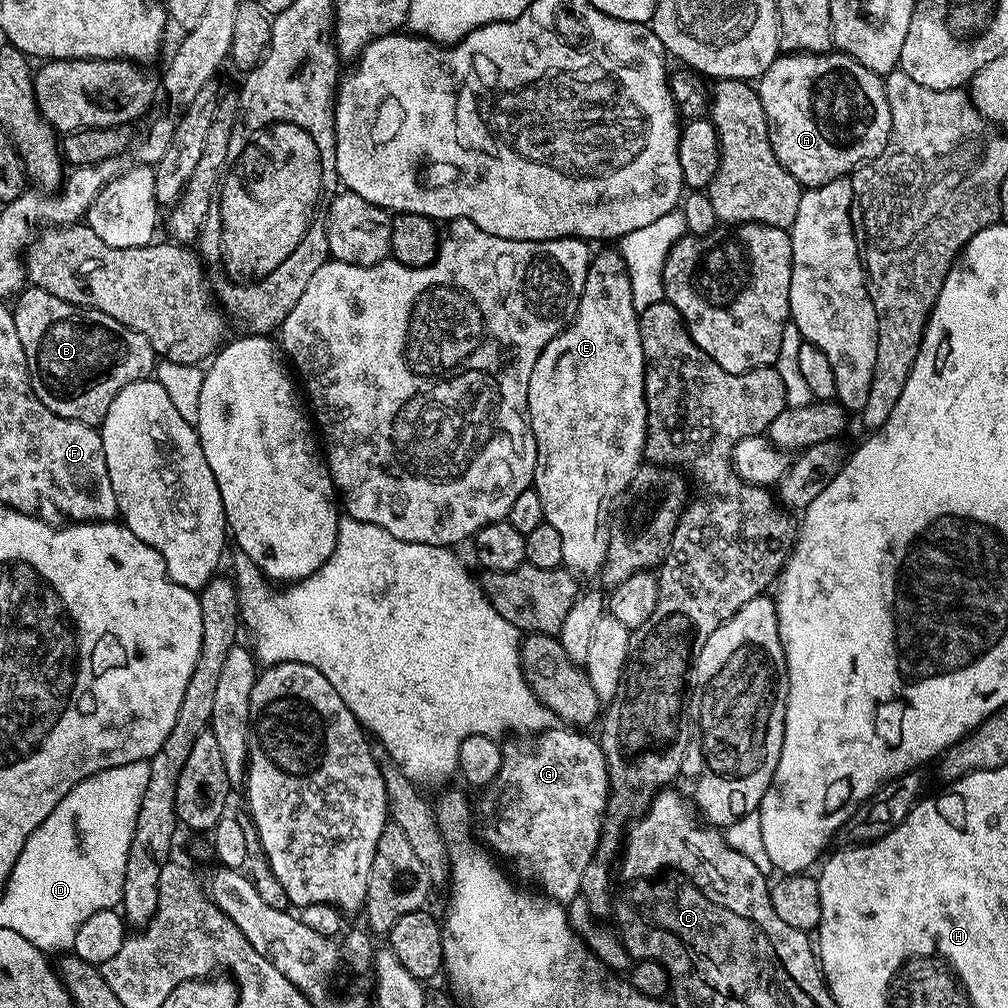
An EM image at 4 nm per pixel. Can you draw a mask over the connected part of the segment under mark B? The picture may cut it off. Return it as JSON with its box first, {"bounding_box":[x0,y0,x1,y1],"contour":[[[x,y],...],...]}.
{"bounding_box":[14,286,150,426],"contour":[[[28,286],[19,293],[20,301],[14,304],[16,333],[22,342],[22,350],[28,363],[28,379],[32,386],[32,395],[49,408],[55,416],[67,420],[81,420],[93,426],[103,421],[110,402],[130,382],[141,375],[144,359],[150,353],[150,345],[144,337],[122,322],[110,318],[93,308],[80,308],[70,302],[56,298],[46,290]]]}

